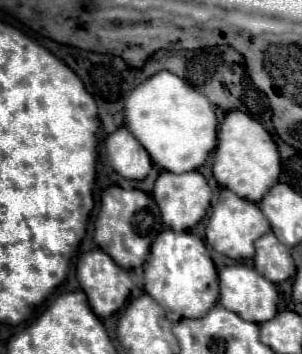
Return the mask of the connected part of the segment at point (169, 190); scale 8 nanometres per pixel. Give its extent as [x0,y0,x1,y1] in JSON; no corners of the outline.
[152,171,212,231]

